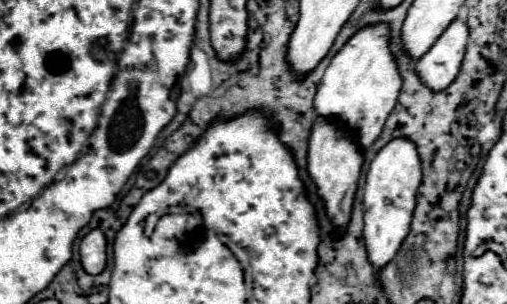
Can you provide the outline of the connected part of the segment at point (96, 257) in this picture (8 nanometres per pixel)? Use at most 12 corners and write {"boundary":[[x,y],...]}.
{"boundary":[[96,228],[80,242],[80,260],[88,274],[106,266],[106,238]]}

